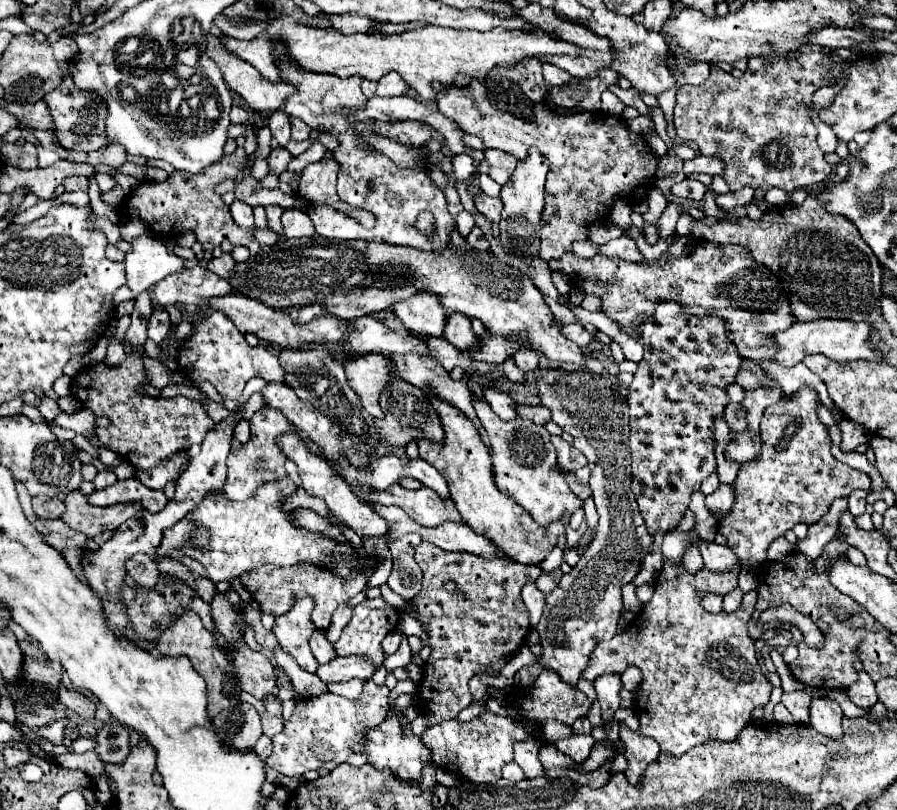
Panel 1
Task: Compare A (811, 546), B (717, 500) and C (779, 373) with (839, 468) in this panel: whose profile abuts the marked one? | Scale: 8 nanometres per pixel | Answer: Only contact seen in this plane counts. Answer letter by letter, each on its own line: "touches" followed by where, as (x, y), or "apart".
A: touches (828, 510)
B: touches (732, 504)
C: touches (810, 389)

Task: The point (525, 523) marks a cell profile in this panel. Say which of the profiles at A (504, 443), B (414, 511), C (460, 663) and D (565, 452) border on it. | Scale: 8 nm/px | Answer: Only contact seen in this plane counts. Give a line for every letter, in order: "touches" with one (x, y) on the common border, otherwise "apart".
A: touches (511, 497)
B: touches (457, 509)
C: touches (521, 563)
D: apart

